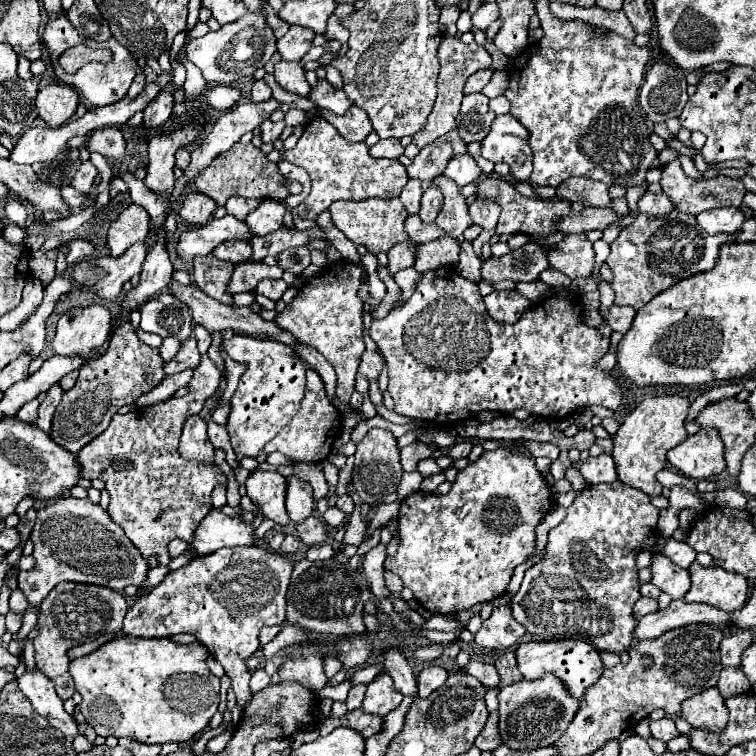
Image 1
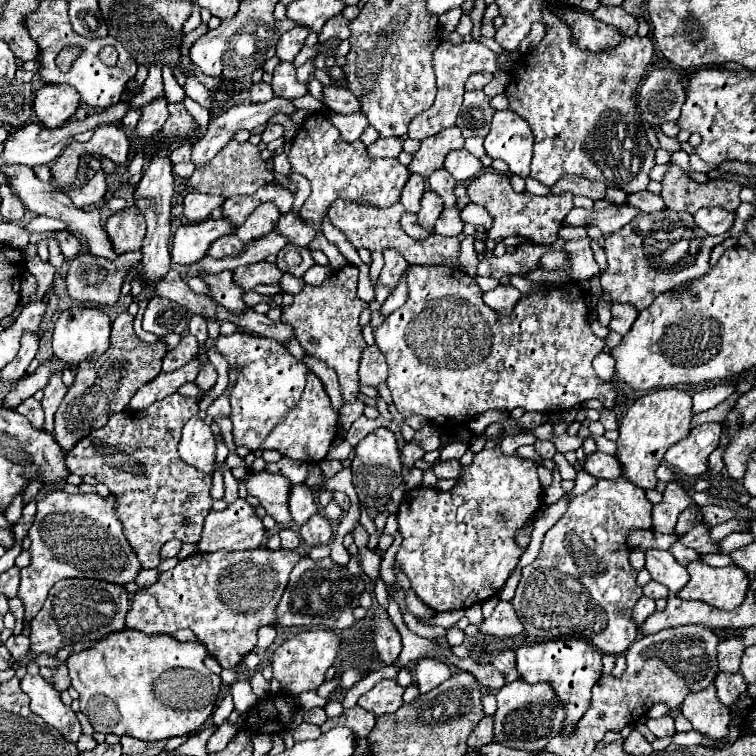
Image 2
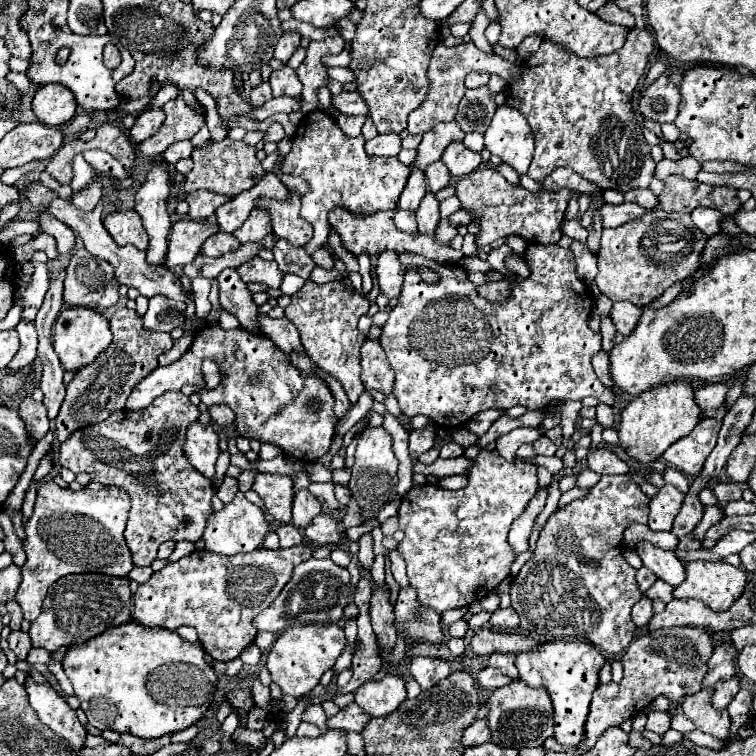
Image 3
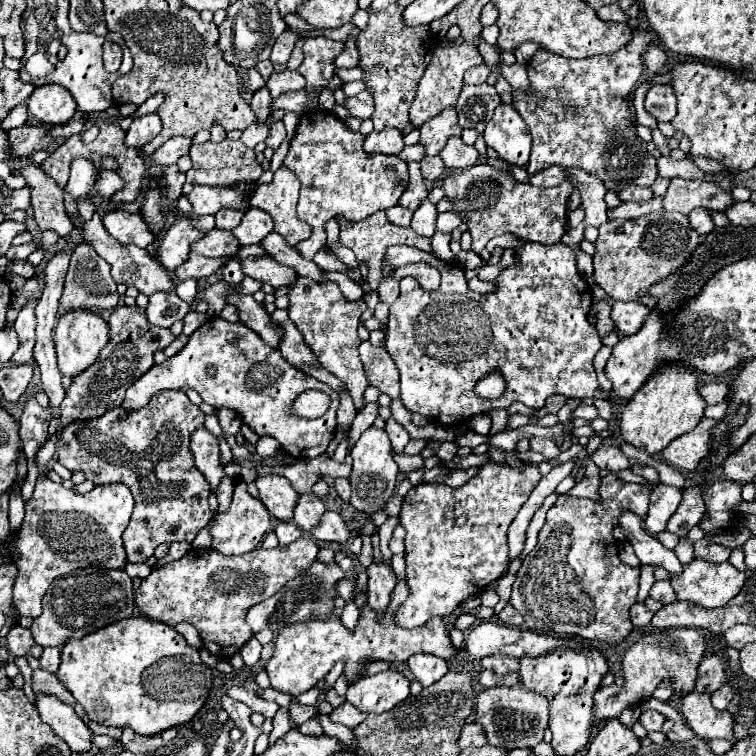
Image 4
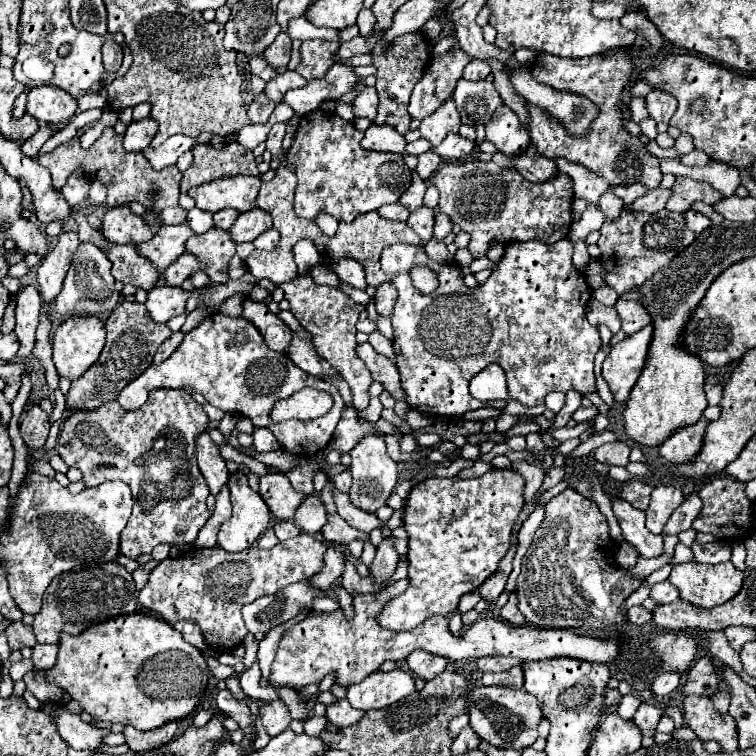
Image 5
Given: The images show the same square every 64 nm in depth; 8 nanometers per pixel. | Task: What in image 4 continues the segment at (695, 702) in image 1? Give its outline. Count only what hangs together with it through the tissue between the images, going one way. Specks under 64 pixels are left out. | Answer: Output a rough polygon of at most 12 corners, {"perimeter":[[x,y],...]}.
{"perimeter":[[688,692],[680,710],[700,738],[734,740],[730,712]]}

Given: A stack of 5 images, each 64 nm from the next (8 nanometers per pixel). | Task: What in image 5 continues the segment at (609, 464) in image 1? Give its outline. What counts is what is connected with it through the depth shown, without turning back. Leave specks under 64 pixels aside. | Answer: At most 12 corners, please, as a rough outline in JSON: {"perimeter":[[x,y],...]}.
{"perimeter":[[626,442],[602,444],[594,458],[602,464],[626,466],[630,446]]}

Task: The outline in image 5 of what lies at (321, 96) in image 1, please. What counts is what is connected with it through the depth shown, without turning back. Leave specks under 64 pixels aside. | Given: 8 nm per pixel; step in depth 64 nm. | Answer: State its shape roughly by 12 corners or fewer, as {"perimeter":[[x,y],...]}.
{"perimeter":[[366,88],[354,98],[354,116],[376,120],[378,98]]}

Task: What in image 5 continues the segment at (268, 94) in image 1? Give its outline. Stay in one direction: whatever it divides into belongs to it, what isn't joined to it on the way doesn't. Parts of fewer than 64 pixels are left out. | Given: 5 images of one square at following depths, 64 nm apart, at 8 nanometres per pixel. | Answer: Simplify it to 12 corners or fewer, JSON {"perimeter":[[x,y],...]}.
{"perimeter":[[266,94],[248,106],[252,122],[266,124],[276,104]]}

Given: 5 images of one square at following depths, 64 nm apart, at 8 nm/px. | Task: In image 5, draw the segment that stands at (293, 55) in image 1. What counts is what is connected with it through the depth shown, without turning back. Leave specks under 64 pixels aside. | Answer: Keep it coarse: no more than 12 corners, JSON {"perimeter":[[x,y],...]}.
{"perimeter":[[278,34],[266,48],[264,60],[282,68],[290,60],[290,36]]}

